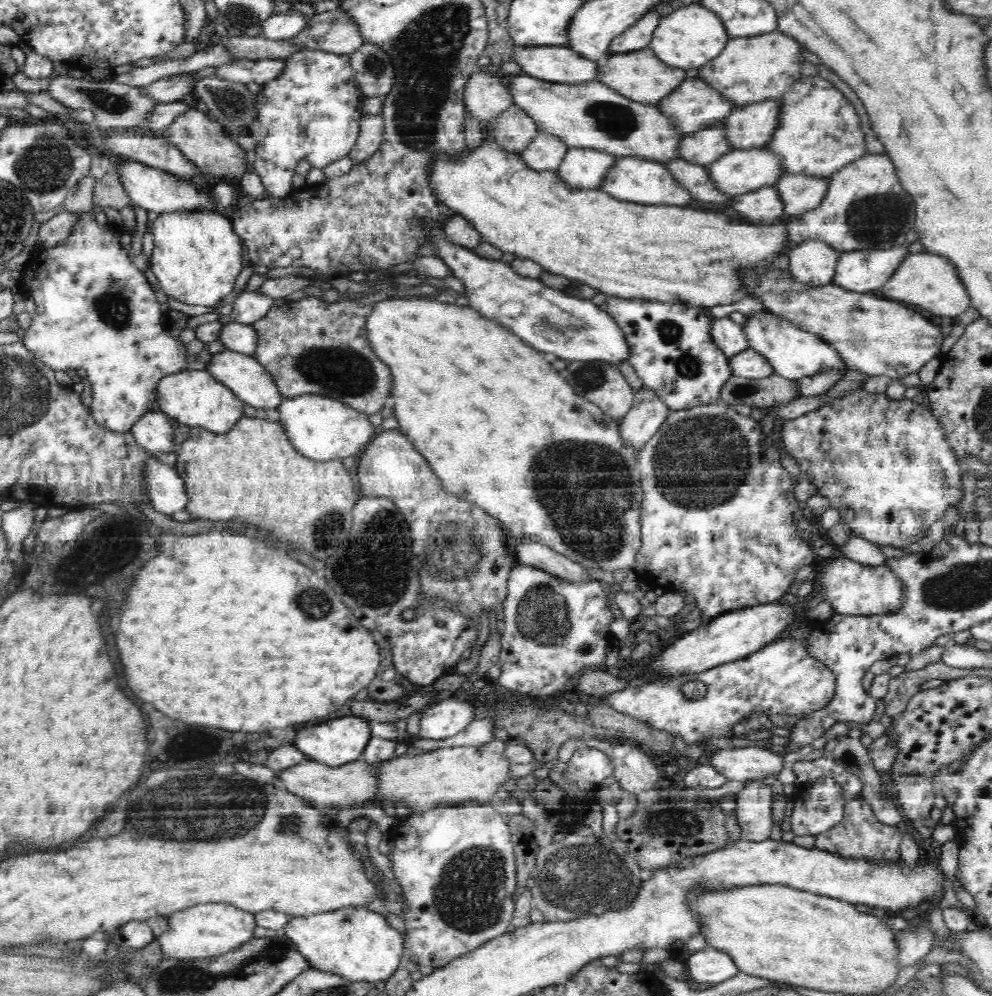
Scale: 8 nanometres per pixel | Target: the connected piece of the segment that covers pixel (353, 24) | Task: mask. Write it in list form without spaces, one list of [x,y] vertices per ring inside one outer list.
[[[341,7],[312,15],[308,26],[293,40],[303,42],[306,49],[349,54],[365,42],[361,26],[352,13]]]

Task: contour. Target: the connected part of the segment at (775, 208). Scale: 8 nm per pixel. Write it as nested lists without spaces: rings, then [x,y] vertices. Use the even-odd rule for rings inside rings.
[[[775,185],[737,195],[732,208],[747,217],[756,227],[778,223],[786,214],[785,202]]]

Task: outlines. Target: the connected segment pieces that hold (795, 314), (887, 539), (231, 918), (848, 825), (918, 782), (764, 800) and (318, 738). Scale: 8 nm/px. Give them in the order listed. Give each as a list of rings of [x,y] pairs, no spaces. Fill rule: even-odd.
[[[772,261],[762,266],[746,264],[740,268],[750,268],[736,270],[736,276],[740,276],[738,284],[742,284],[741,292],[748,298],[758,298],[763,310],[830,343],[845,358],[848,369],[899,379],[918,372],[926,362],[938,356],[944,338],[940,329],[928,318],[906,310],[898,301],[848,290],[833,281],[818,286],[802,282],[789,268],[781,270]]]
[[[860,389],[855,393],[849,394],[831,405],[823,406],[806,416],[800,418],[787,419],[783,425],[782,442],[784,443],[784,452],[794,457],[803,472],[811,472],[814,474],[814,485],[818,489],[818,494],[830,499],[830,507],[836,508],[843,516],[843,522],[848,524],[852,530],[858,530],[858,536],[862,536],[866,540],[875,542],[878,546],[891,546],[894,549],[905,549],[926,538],[928,529],[932,524],[936,524],[946,514],[946,510],[950,506],[956,506],[963,496],[962,471],[963,464],[958,454],[954,453],[954,448],[950,445],[950,439],[946,435],[946,427],[940,423],[938,416],[930,409],[930,406],[918,404],[916,400],[902,397],[900,400],[893,400],[887,397],[885,393],[868,394],[864,389]]]
[[[202,902],[182,912],[172,914],[167,930],[158,936],[156,941],[161,946],[165,959],[206,959],[224,954],[249,942],[255,936],[257,926],[254,913],[227,903]]]
[[[862,798],[847,802],[841,822],[815,837],[816,848],[839,852],[845,856],[867,856],[868,858],[887,858],[887,860],[896,860],[900,856],[900,831],[895,825],[880,823],[870,805]]]
[[[900,777],[891,787],[902,806],[902,812],[912,822],[921,822],[930,817],[934,808],[933,782],[922,777]]]
[[[754,780],[736,794],[736,818],[740,825],[741,837],[760,842],[770,838],[772,832],[772,791],[770,785]]]
[[[346,716],[346,718],[340,718],[340,720],[332,720],[328,724],[320,724],[320,726],[300,730],[294,738],[294,746],[300,752],[304,752],[304,756],[308,756],[312,760],[318,760],[318,762],[323,762],[328,766],[338,766],[361,758],[371,735],[368,721],[364,722],[360,718]]]

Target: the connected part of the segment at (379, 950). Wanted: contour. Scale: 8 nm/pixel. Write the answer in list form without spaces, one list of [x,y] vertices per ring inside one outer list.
[[[366,905],[340,907],[308,916],[292,915],[284,930],[312,967],[350,980],[387,980],[404,963],[402,934],[390,926],[386,917],[368,910]]]

